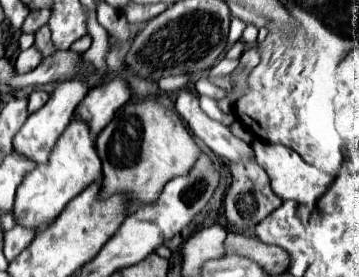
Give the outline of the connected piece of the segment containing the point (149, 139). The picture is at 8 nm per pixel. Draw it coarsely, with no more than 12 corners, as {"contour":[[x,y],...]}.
{"contour":[[124,105],[96,137],[100,197],[156,203],[200,149],[180,115]]}

